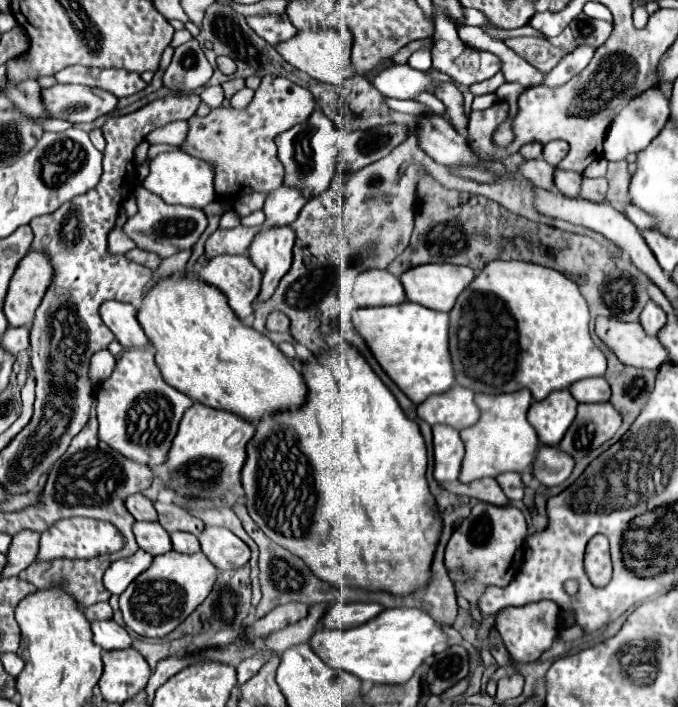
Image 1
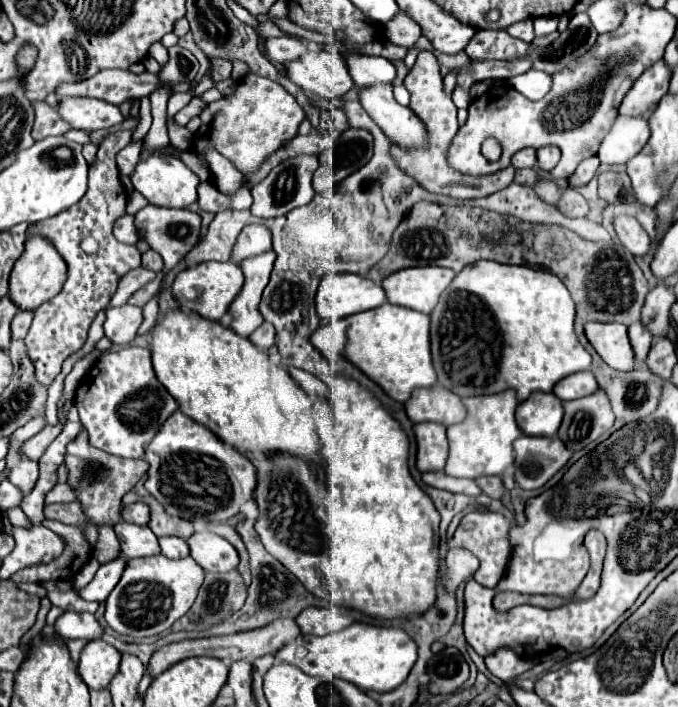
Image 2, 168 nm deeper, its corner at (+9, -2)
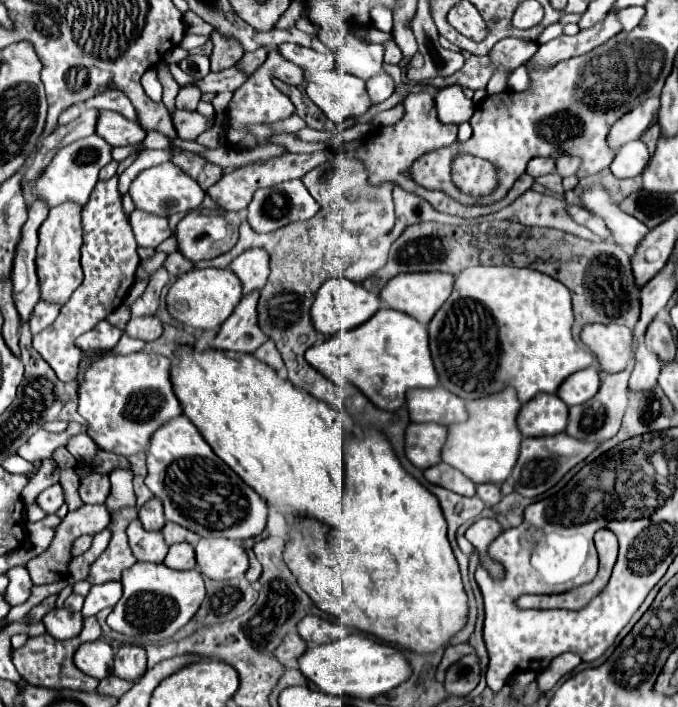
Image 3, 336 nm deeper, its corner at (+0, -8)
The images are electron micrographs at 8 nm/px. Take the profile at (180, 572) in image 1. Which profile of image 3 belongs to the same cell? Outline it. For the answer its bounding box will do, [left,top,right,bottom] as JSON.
[108,563,206,643]

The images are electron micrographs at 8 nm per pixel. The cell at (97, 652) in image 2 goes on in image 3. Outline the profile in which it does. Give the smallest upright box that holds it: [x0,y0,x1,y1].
[74,641,114,681]

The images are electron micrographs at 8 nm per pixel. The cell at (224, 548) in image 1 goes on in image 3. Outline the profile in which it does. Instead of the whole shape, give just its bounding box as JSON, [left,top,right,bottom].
[196,539,248,581]

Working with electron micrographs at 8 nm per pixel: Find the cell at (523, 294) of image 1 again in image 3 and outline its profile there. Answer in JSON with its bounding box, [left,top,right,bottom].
[428,267,594,403]

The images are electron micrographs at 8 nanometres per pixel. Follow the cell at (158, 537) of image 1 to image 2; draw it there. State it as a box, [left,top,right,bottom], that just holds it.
[115,521,161,559]

